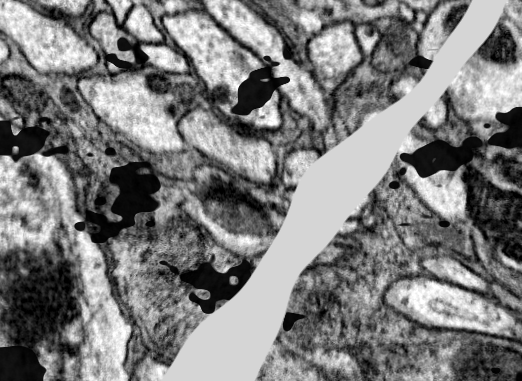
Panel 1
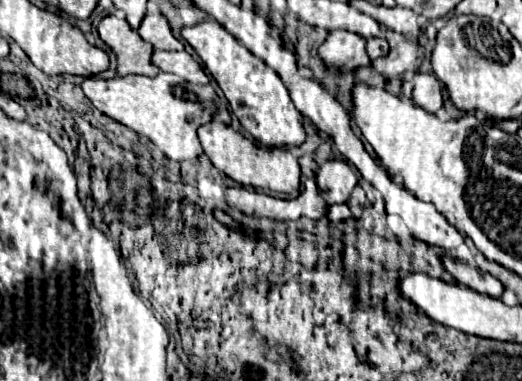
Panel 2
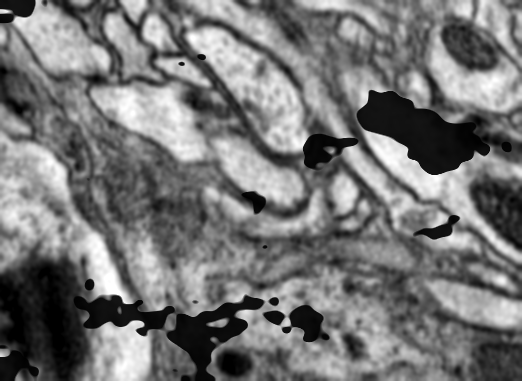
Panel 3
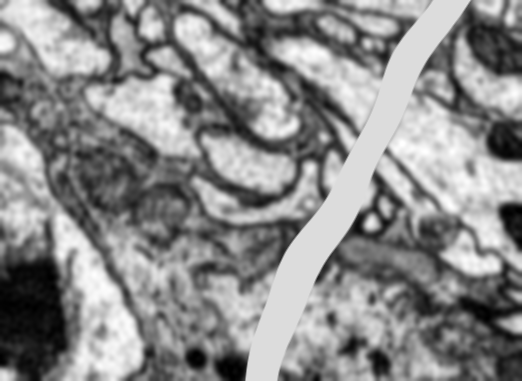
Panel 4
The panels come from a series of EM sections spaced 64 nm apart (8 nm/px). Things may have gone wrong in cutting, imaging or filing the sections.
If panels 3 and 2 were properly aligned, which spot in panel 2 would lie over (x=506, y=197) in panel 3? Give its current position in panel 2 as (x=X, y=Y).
(x=500, y=202)

